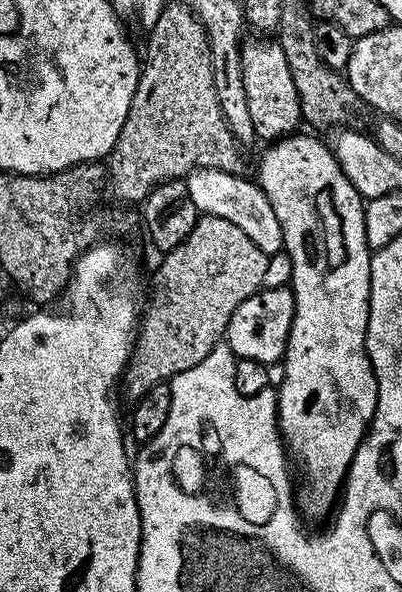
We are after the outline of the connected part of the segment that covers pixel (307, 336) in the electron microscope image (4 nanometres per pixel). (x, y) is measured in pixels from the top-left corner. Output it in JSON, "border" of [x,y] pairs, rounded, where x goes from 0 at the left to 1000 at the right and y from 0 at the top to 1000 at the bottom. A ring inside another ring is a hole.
{"border":[[[731,223],[662,245],[634,296],[674,351],[684,351],[684,372],[694,372],[704,426],[729,448],[719,468],[729,497],[716,481],[704,481],[682,490],[652,486],[604,507],[575,534],[557,576],[590,605],[682,615],[709,598],[699,654],[684,659],[689,723],[726,785],[749,792],[734,853],[766,877],[799,875],[841,853],[868,784],[933,703],[938,644],[908,593],[908,561],[918,552],[908,341],[843,284],[821,248],[749,225]]]}

